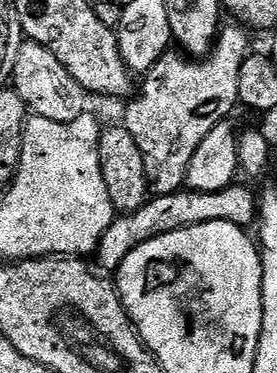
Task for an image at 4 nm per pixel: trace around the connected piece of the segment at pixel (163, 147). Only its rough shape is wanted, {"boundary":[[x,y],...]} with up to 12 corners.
{"boundary":[[247,28],[160,56],[124,126],[159,195],[239,106]]}

